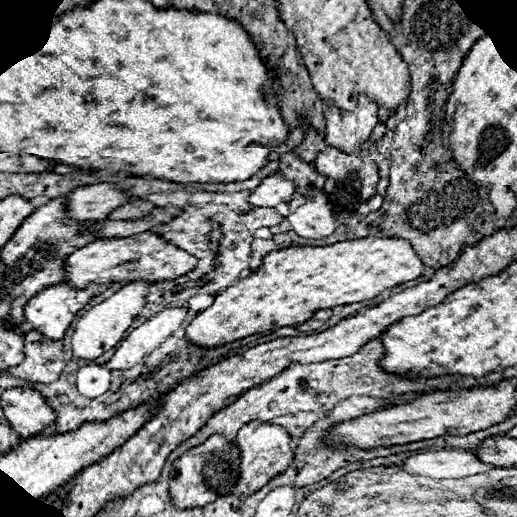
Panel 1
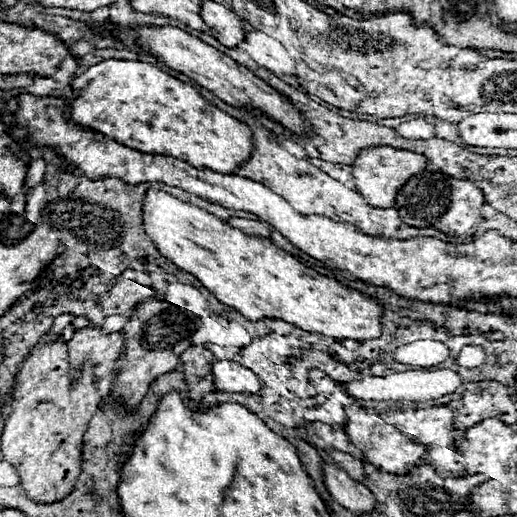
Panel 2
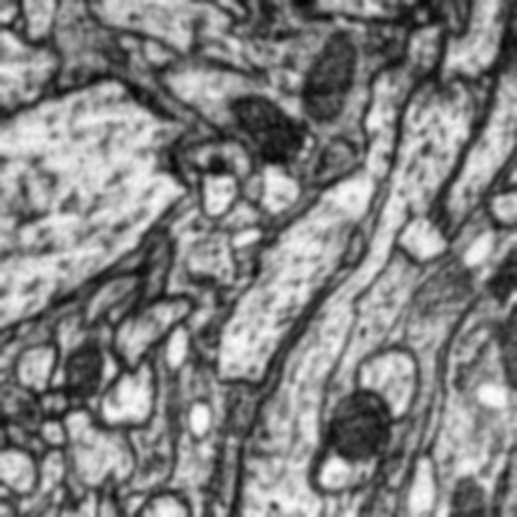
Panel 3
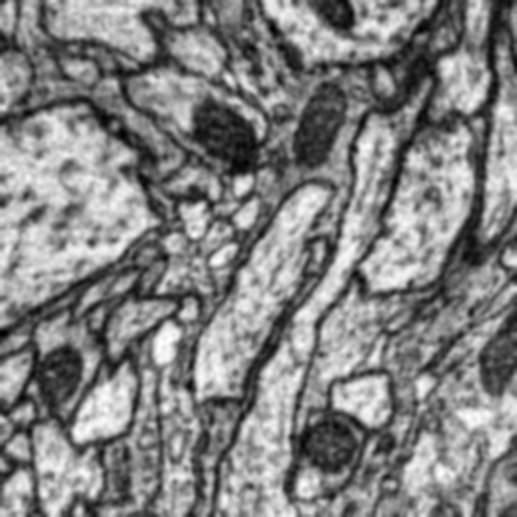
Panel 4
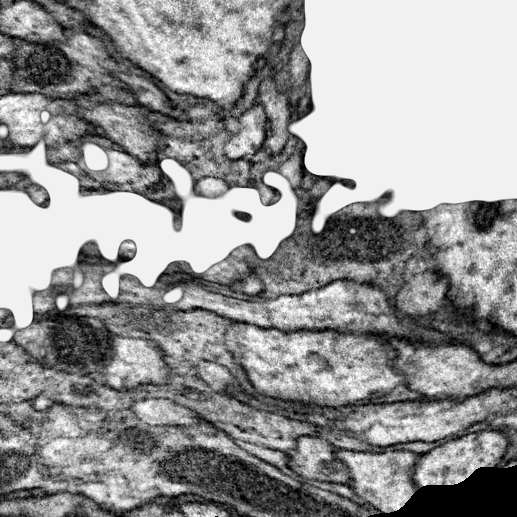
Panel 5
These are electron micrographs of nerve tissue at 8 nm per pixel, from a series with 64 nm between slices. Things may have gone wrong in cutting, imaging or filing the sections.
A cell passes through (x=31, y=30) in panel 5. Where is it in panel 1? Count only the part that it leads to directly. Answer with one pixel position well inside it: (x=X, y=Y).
(x=6, y=216)

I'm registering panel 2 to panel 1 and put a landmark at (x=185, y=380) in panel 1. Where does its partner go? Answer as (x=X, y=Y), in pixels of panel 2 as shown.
(x=404, y=297)

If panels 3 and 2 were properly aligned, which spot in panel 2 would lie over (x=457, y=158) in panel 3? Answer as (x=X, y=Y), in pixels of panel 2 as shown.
(x=174, y=78)

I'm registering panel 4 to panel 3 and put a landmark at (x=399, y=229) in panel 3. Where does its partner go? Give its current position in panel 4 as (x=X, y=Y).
(x=365, y=243)

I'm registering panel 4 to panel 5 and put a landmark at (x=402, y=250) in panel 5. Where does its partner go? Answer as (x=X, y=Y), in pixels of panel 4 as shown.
(x=342, y=95)

